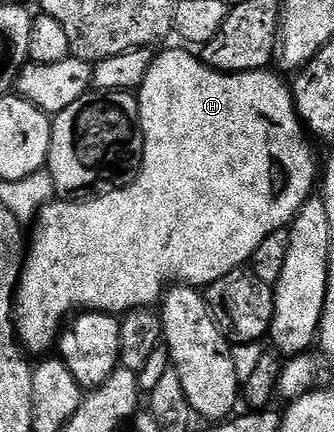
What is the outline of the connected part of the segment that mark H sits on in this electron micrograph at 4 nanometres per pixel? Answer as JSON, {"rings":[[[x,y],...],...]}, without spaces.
{"rings":[[[191,49],[164,50],[152,59],[152,66],[146,74],[146,80],[138,91],[140,104],[140,127],[144,133],[144,161],[135,180],[126,188],[111,190],[100,198],[90,198],[87,202],[65,202],[53,200],[41,207],[34,225],[30,230],[30,245],[26,250],[24,271],[16,286],[16,328],[20,344],[29,355],[44,356],[48,350],[57,345],[58,339],[66,325],[66,319],[77,312],[99,312],[123,316],[129,310],[152,308],[161,301],[162,295],[170,284],[187,284],[197,288],[207,288],[212,283],[222,280],[230,272],[241,269],[251,263],[254,248],[270,236],[270,232],[285,229],[302,208],[302,204],[313,197],[318,186],[318,162],[316,150],[311,146],[304,123],[296,114],[296,101],[292,98],[291,85],[283,82],[271,69],[242,72],[241,74],[224,74],[221,70],[210,68]]]}

